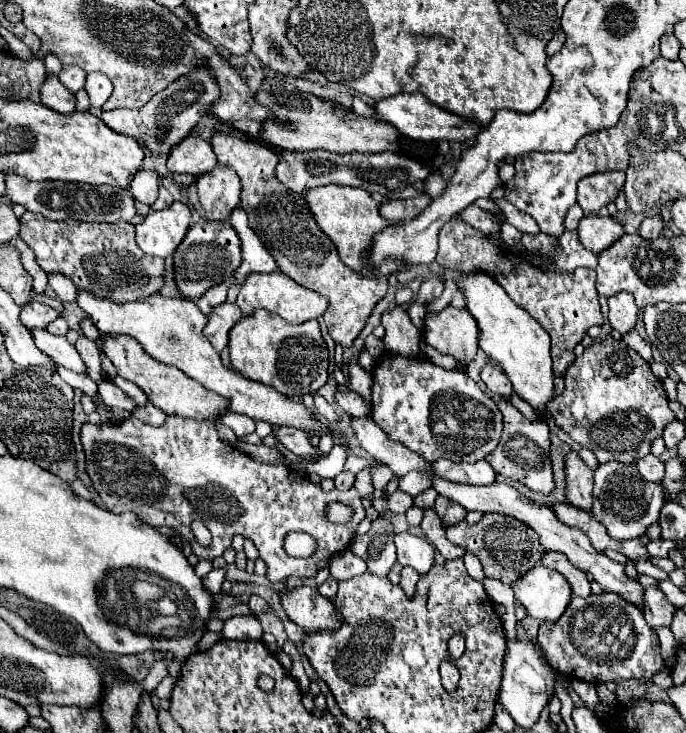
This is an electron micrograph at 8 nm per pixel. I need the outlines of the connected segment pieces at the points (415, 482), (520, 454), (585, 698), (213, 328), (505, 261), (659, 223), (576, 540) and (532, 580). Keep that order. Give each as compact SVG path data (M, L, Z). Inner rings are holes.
M409 472L407 476L399 478L399 490L417 496L419 492L427 490L431 486L431 474L421 474L421 472Z
M509 402L497 404L503 414L503 436L499 446L487 456L487 462L495 468L497 474L503 474L511 480L519 480L531 490L539 494L547 494L553 490L553 472L549 460L549 426L545 422L535 422L525 418L517 408Z
M571 680L571 688L577 692L577 696L581 698L583 706L589 710L595 710L599 696L597 696L597 688L593 684L585 684L581 680Z
M221 304L217 306L211 314L209 314L209 320L207 320L207 326L203 330L205 338L215 346L217 352L221 352L225 346L227 346L227 336L229 336L229 330L243 318L241 310L237 304Z
M459 216L451 218L439 232L439 252L435 258L441 266L459 270L459 272L487 272L489 276L497 278L497 282L505 288L511 300L525 308L551 336L551 356L553 356L553 370L555 376L563 374L569 364L573 364L573 348L581 342L589 326L601 326L603 316L597 302L595 290L595 270L579 268L575 274L567 272L541 272L523 256L505 254L505 250L495 248L487 242L487 238L459 220ZM555 294L561 294L555 300Z
M657 214L657 216L649 216L643 220L641 228L639 228L639 236L647 238L647 240L655 240L659 238L663 232L663 218Z
M433 476L433 488L461 504L465 510L479 510L479 512L495 512L495 514L505 514L505 516L511 516L511 518L517 518L521 522L525 522L527 526L531 526L539 536L541 536L541 542L547 550L551 552L561 552L569 558L569 562L573 566L577 566L579 570L583 570L585 574L591 574L595 582L601 584L601 588L605 592L613 592L613 594L619 594L619 598L631 602L633 606L639 606L639 610L643 610L643 594L645 594L645 588L639 584L637 578L631 578L625 574L625 568L613 560L609 560L605 554L597 552L591 544L589 544L589 538L579 530L579 528L571 528L571 526L565 526L561 524L553 510L549 506L543 506L543 504L537 504L533 500L529 500L527 496L519 494L513 486L509 484L489 484L489 486L471 486L471 484L457 484L457 482L447 482L439 476Z
M535 566L513 584L515 598L525 606L527 614L537 620L555 622L571 600L567 580L551 568Z

